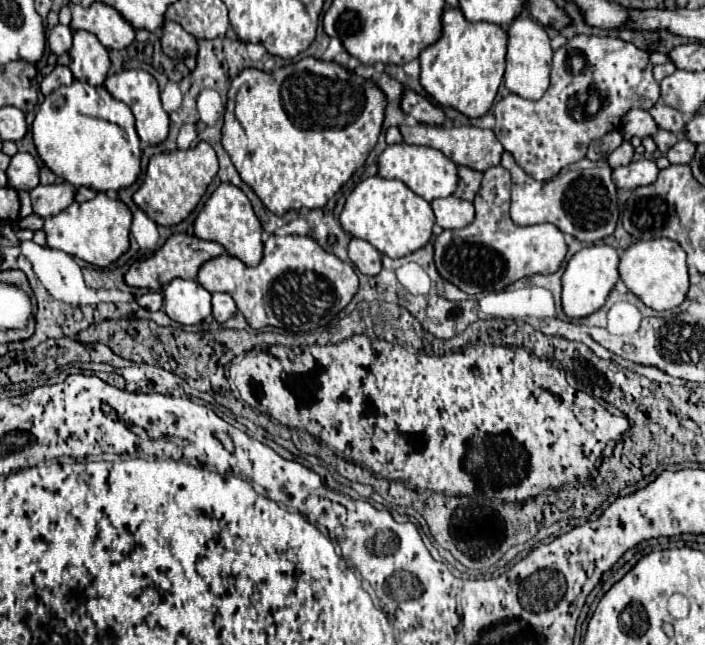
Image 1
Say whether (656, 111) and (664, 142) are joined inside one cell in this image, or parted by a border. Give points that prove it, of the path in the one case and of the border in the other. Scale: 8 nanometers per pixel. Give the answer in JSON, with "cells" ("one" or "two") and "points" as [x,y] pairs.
{"cells":"two","points":[[658,128],[663,128],[667,131],[671,131],[671,133],[675,133],[675,135],[677,135],[678,137],[678,140]]}

